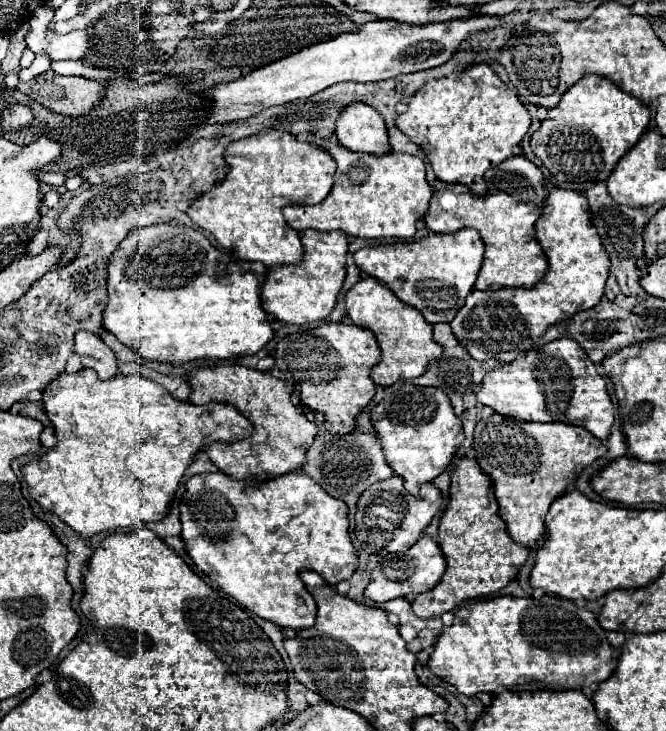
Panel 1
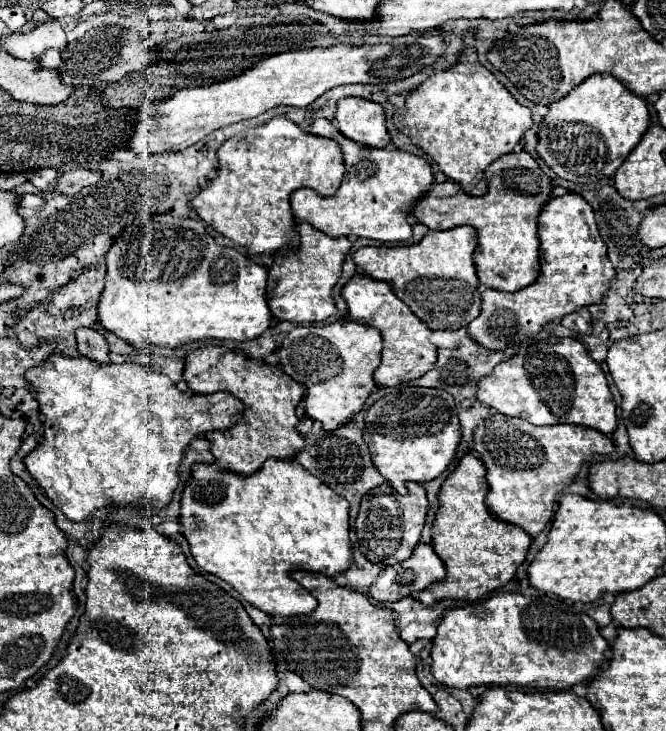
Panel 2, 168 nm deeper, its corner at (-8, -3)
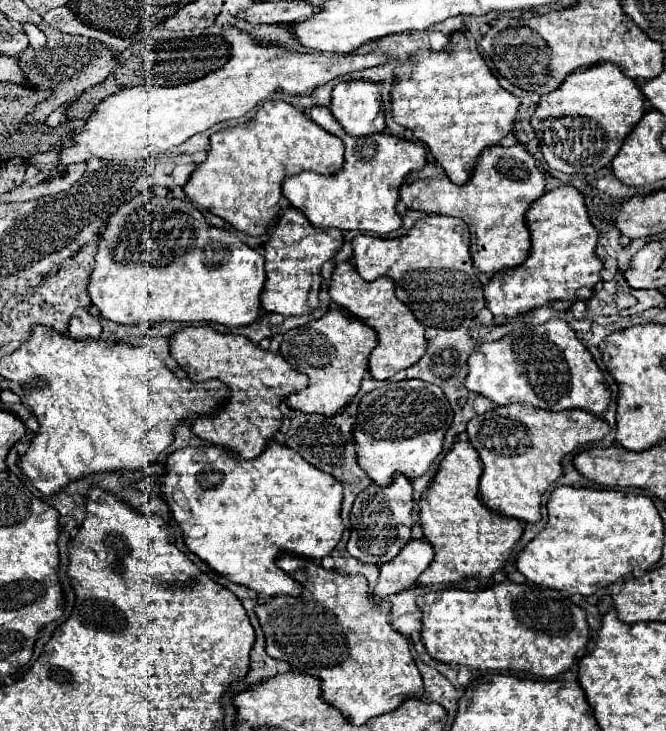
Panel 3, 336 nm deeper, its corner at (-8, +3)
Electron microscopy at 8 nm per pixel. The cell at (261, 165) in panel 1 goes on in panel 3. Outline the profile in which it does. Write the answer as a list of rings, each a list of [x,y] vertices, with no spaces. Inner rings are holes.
[[[272,99],[272,101],[266,101],[256,111],[256,115],[244,125],[222,129],[210,137],[208,159],[196,167],[190,181],[184,185],[184,193],[188,201],[224,219],[236,231],[242,231],[252,237],[260,237],[268,233],[270,227],[276,223],[276,217],[280,213],[282,181],[286,177],[298,175],[302,171],[314,171],[318,175],[334,175],[342,169],[342,163],[344,163],[344,143],[340,137],[324,131],[302,111],[294,109],[282,99]]]

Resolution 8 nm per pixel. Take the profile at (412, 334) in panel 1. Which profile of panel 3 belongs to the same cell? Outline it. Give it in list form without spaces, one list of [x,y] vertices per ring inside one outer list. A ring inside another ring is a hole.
[[[350,261],[338,263],[332,271],[330,297],[336,305],[346,309],[350,315],[362,319],[378,333],[378,345],[370,353],[368,361],[368,369],[374,379],[380,381],[390,379],[398,371],[412,367],[414,363],[420,361],[420,357],[424,357],[428,347],[428,339],[424,337],[424,325],[420,325],[420,321],[416,321],[412,311],[394,295],[394,285],[390,279],[380,277],[368,283],[356,273],[356,267]]]

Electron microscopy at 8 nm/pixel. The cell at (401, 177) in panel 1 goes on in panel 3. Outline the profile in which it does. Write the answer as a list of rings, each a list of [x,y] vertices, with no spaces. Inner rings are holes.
[[[320,105],[312,107],[310,119],[346,143],[344,169],[338,175],[326,175],[326,177],[308,171],[294,177],[286,177],[286,181],[282,183],[284,197],[292,203],[292,207],[300,209],[314,227],[320,229],[326,227],[336,227],[342,231],[358,229],[358,231],[374,231],[378,235],[398,231],[402,227],[402,217],[396,211],[396,203],[400,199],[400,185],[412,171],[418,171],[426,165],[426,149],[412,141],[398,139],[386,133],[366,137],[346,135],[328,107]]]

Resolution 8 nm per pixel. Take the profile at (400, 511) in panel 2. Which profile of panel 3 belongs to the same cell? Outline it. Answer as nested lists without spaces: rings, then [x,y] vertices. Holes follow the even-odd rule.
[[[400,473],[394,475],[392,485],[388,487],[370,485],[362,493],[358,493],[354,507],[350,511],[348,553],[364,563],[374,565],[392,561],[412,539],[412,505],[414,505],[412,481]]]

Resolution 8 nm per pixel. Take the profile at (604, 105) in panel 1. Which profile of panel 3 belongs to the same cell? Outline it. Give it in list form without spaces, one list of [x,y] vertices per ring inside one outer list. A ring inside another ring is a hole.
[[[598,63],[588,69],[580,69],[572,73],[556,91],[542,95],[538,109],[530,119],[536,139],[540,143],[540,151],[544,155],[544,161],[556,171],[580,173],[580,175],[592,175],[598,169],[608,167],[616,157],[616,153],[620,151],[624,139],[642,119],[644,101],[646,101],[644,93],[636,85],[636,81],[628,79],[614,63]]]

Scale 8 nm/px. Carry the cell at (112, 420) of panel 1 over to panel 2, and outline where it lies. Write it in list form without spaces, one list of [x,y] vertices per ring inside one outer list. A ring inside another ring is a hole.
[[[52,353],[46,361],[26,371],[26,381],[40,405],[40,415],[44,415],[44,441],[26,455],[24,465],[70,521],[88,519],[94,509],[108,505],[151,507],[148,501],[158,505],[156,509],[166,507],[178,485],[176,469],[190,441],[208,431],[232,427],[240,417],[238,407],[242,407],[240,399],[230,393],[186,397],[166,375],[138,363],[100,365],[82,355],[64,357]]]

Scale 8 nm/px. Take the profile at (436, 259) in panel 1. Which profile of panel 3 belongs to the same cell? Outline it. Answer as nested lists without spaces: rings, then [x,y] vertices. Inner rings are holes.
[[[426,215],[402,237],[372,237],[372,235],[358,235],[352,241],[354,249],[354,263],[362,279],[374,281],[378,277],[390,277],[396,285],[396,297],[410,307],[416,319],[426,327],[442,327],[454,329],[460,327],[466,319],[474,319],[484,307],[484,293],[482,283],[478,281],[478,271],[472,267],[470,259],[470,231],[468,225],[456,217],[442,217],[442,215]]]

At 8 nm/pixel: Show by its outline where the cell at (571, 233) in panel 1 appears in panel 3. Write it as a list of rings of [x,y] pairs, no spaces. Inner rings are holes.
[[[564,185],[544,193],[530,205],[526,223],[532,235],[530,257],[518,269],[496,273],[484,287],[486,307],[492,311],[496,325],[504,325],[552,301],[572,301],[580,287],[594,289],[600,283],[604,263],[596,257],[598,229],[592,225],[584,197],[576,187]]]

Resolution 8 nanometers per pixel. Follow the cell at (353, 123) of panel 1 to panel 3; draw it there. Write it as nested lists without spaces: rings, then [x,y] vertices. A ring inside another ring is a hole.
[[[370,81],[338,83],[332,91],[330,109],[348,135],[372,135],[386,129],[382,99]]]

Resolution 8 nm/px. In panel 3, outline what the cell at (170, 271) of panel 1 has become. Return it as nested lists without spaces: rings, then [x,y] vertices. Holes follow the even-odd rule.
[[[138,195],[138,211],[116,211],[100,237],[100,253],[90,275],[88,293],[100,317],[122,325],[164,325],[164,323],[218,323],[224,327],[252,325],[260,317],[260,293],[266,283],[264,257],[242,243],[236,235],[212,227],[204,215],[180,199]]]

